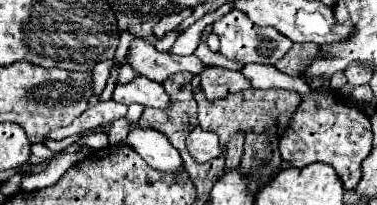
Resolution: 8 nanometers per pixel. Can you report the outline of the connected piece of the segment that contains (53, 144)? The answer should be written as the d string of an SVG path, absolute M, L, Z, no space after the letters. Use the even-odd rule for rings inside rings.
M75 135L75 137L67 137L61 141L45 140L44 145L50 150L58 152L70 145L73 145L73 143L77 143L77 141L79 141L79 135Z

